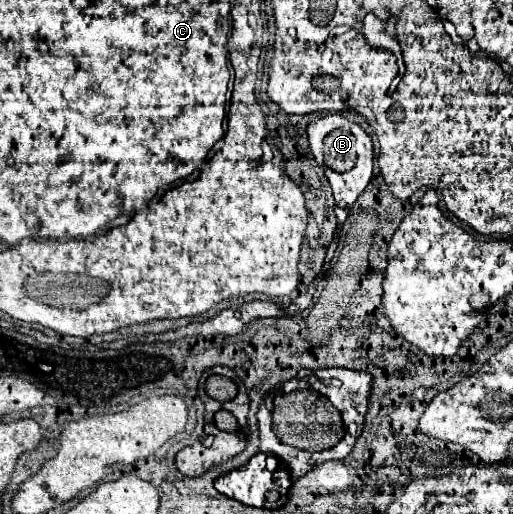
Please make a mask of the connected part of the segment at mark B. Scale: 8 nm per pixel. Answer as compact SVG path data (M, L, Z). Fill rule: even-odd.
M332 113L332 115L320 117L308 125L308 141L310 141L310 149L314 153L316 163L322 165L322 169L328 177L336 205L342 209L350 209L352 203L360 197L360 193L366 189L366 185L372 179L374 147L372 147L370 135L358 123L352 123L346 117ZM336 171L344 171L344 173L336 173Z

